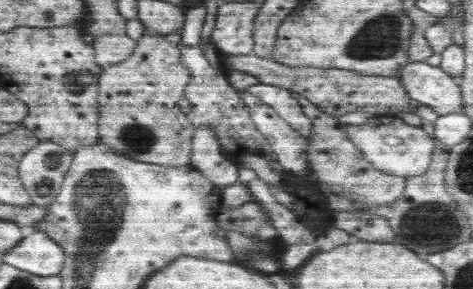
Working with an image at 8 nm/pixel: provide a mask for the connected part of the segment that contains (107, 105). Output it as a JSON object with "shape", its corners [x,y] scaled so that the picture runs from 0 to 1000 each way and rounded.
{"shape":[[[309,104],[290,138],[279,190],[256,218],[216,235],[205,339],[209,488],[285,557],[353,578],[400,571],[410,439],[374,363],[389,339],[389,301],[400,277],[402,253],[381,215],[374,152]]]}

